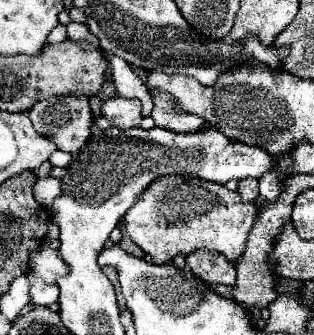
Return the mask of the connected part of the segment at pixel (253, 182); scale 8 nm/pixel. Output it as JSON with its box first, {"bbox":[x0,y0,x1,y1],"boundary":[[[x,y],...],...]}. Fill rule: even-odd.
{"bbox":[238,177,258,201],"boundary":[[[248,177],[248,179],[242,179],[238,181],[238,193],[242,197],[242,201],[256,201],[258,199],[258,179],[254,177]]]}

